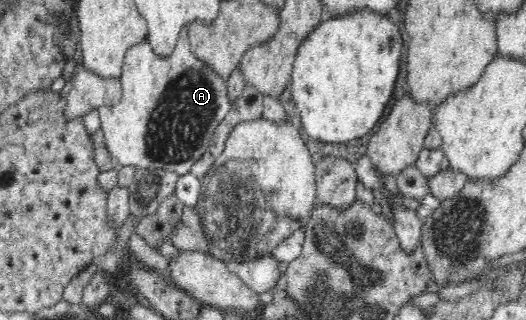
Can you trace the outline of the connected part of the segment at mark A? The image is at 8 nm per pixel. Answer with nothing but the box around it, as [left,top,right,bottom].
[98,28,232,176]

